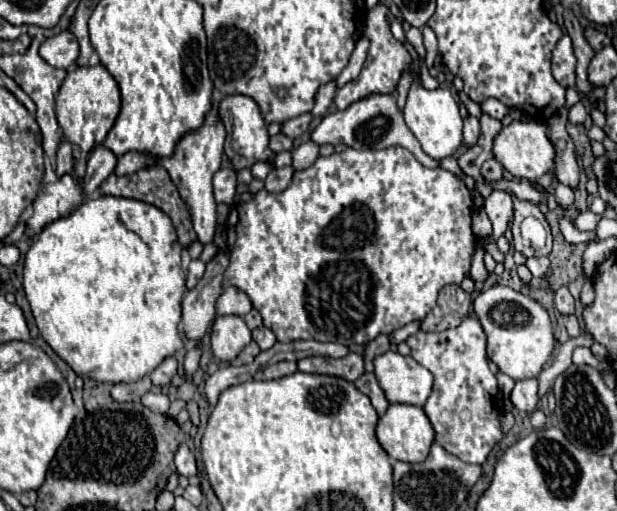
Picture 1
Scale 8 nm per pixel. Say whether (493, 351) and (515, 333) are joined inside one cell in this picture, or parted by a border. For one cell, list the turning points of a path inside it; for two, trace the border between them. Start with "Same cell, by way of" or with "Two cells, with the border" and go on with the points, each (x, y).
Same cell, by way of (492, 344)

